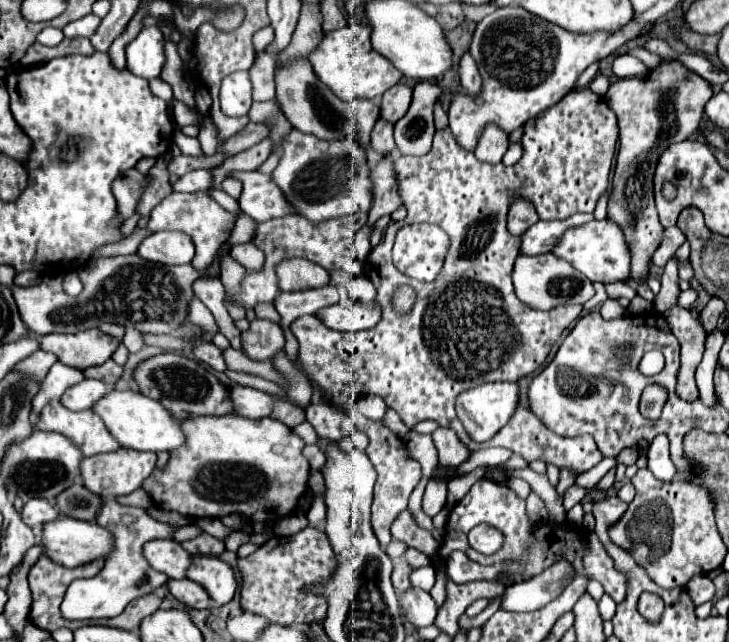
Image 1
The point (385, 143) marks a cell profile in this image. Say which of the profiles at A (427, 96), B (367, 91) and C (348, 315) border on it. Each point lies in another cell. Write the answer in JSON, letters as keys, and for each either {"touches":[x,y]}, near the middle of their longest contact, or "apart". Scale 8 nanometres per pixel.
{"A":{"touches":[394,139]},"B":"apart","C":"apart"}

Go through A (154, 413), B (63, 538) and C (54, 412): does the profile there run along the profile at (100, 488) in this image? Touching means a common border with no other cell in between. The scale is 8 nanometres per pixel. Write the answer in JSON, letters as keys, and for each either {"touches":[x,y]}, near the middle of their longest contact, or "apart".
{"A":{"touches":[138,449]},"B":"apart","C":{"touches":[103,452]}}

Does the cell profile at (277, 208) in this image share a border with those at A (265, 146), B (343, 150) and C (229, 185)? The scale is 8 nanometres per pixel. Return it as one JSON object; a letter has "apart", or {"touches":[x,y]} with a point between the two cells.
{"A":{"touches":[247,170]},"B":{"touches":[281,193]},"C":{"touches":[241,188]}}

